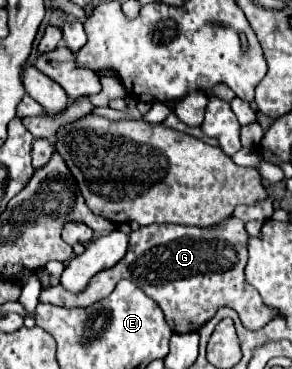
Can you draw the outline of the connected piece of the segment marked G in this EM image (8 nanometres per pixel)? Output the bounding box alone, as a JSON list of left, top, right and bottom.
[39,217,271,333]

